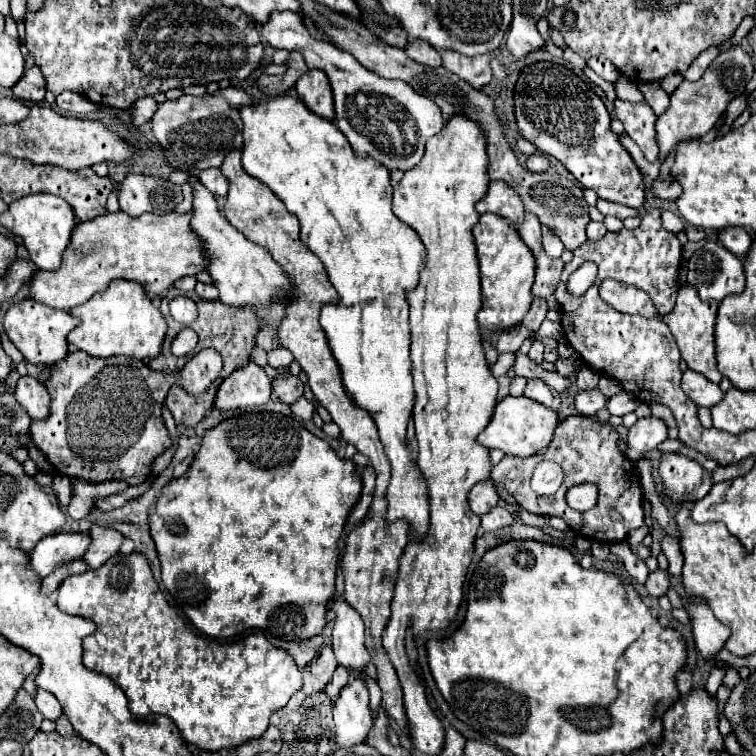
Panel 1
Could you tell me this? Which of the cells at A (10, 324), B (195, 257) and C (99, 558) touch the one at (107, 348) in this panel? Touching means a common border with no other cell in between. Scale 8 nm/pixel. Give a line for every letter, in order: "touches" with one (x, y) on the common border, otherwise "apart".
A: touches (72, 329)
B: touches (106, 289)
C: apart

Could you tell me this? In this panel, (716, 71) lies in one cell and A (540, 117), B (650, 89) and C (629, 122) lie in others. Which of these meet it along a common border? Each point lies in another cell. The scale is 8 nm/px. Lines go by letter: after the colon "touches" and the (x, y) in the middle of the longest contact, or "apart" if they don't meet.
A: touches (631, 156)
B: touches (667, 107)
C: touches (639, 146)

